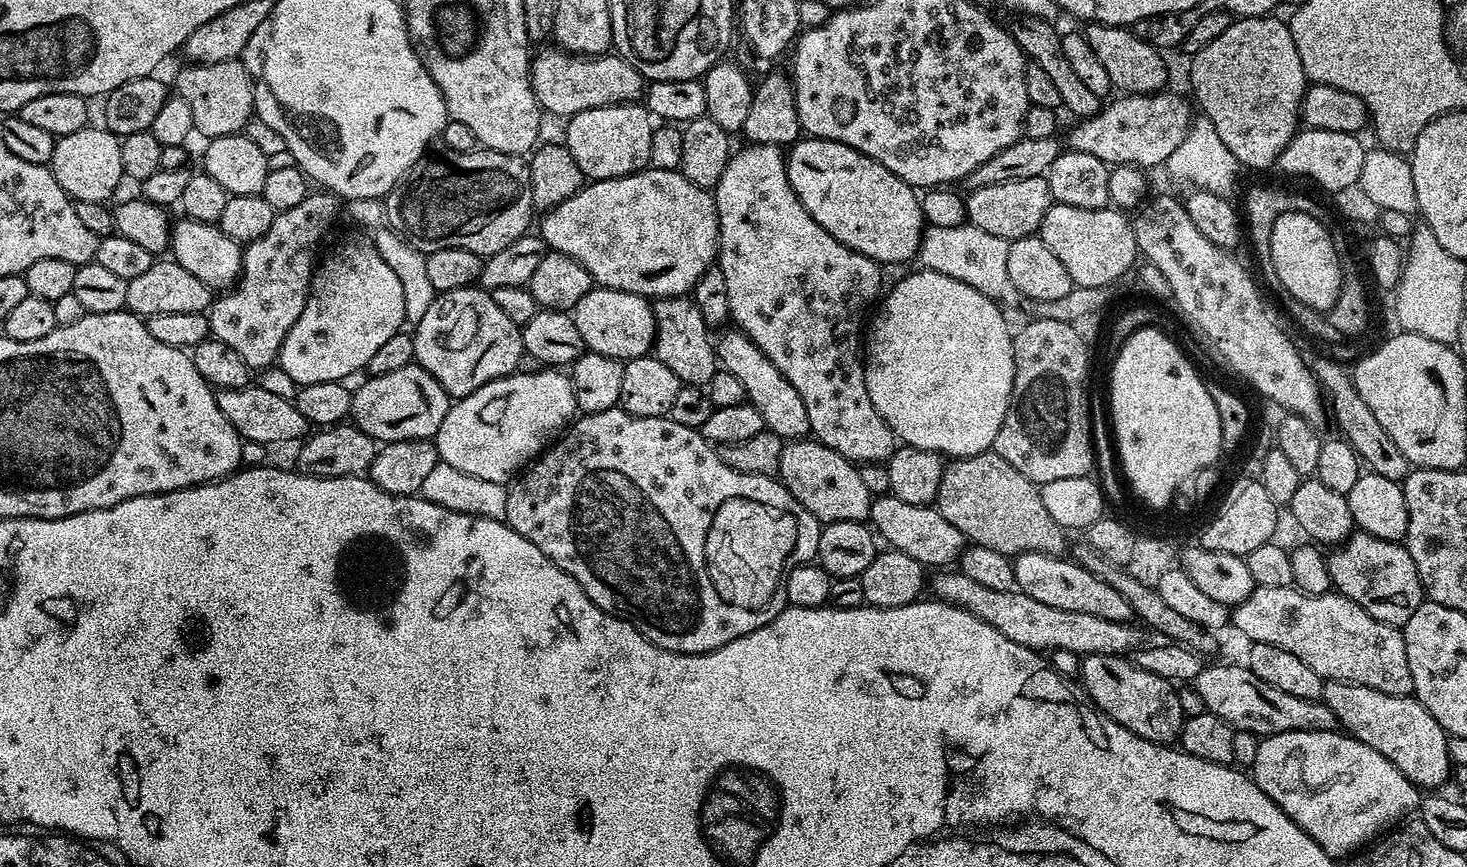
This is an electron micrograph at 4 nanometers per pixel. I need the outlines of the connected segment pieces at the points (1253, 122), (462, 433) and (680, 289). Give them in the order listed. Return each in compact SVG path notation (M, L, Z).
M1275 15L1246 16L1233 19L1223 34L1218 34L1202 50L1191 57L1192 92L1200 103L1199 111L1218 130L1218 138L1234 154L1237 165L1248 168L1272 168L1280 151L1292 141L1301 127L1300 103L1304 97L1306 77L1302 70L1302 58L1298 58L1298 46L1290 34L1287 23L1275 20Z
M541 368L534 374L515 372L479 387L474 394L459 397L450 407L434 437L443 463L486 482L505 485L537 459L572 422L577 413L572 379L556 368Z
M651 166L644 169L643 172L635 172L622 178L610 178L609 180L594 180L585 183L584 187L579 188L566 202L558 202L558 206L547 209L540 220L538 235L544 239L545 245L553 252L561 252L570 258L574 258L592 276L593 281L599 287L613 288L614 290L626 290L639 296L649 298L663 298L666 296L688 296L695 289L696 283L702 278L705 270L713 267L717 263L718 253L720 251L720 227L718 226L718 210L716 209L715 195L709 189L694 186L678 170L662 170Z

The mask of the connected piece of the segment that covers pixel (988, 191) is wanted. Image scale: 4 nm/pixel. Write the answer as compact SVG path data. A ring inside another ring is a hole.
M1044 176L1018 178L1016 182L998 182L996 186L972 188L969 193L964 202L967 223L978 226L978 230L998 234L998 238L1009 242L1037 235L1046 210L1054 203Z

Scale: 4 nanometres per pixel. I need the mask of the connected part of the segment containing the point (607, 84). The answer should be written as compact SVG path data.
M559 46L546 47L541 47L541 52L537 56L535 53L530 60L532 89L545 113L567 118L582 110L631 104L645 95L644 77L618 54L578 56L565 52Z

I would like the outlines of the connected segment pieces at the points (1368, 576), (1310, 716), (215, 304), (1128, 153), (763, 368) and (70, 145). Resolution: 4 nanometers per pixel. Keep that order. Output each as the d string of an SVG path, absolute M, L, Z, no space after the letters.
M1356 530L1345 543L1333 547L1326 559L1333 589L1382 622L1403 626L1426 599L1414 558L1403 543Z
M1221 662L1209 663L1196 676L1194 687L1196 687L1197 698L1204 703L1201 705L1218 718L1225 720L1237 732L1252 732L1255 736L1263 738L1283 732L1293 732L1294 730L1335 732L1338 728L1334 710L1330 710L1330 706L1326 706L1323 699L1294 698L1294 694L1286 694L1286 690L1278 690L1278 686L1270 686L1270 682L1262 682L1262 678L1258 678L1258 674L1254 674L1249 668L1242 666L1230 666Z
M316 190L298 206L277 212L270 230L243 249L240 279L227 294L213 299L207 313L211 335L231 346L249 370L263 370L277 363L282 342L308 301L312 274L318 267L316 251L336 220L336 203L333 193Z
M1168 91L1151 92L1145 96L1117 95L1113 104L1105 103L1095 116L1081 119L1077 128L1069 130L1067 147L1073 152L1094 154L1094 158L1109 166L1131 165L1147 170L1146 168L1152 168L1155 164L1163 165L1178 148L1194 119L1194 112L1188 109L1187 102L1178 93Z
M724 330L719 333L716 345L716 359L722 365L723 371L734 374L738 382L742 382L742 390L747 403L753 404L762 414L762 422L767 431L778 434L780 439L787 442L790 440L803 440L812 431L810 426L810 414L806 414L806 405L803 404L798 390L782 378L778 366L750 342L750 338L739 330Z
M89 126L82 130L74 130L74 134L66 134L57 139L52 155L51 170L58 186L73 201L98 202L111 201L120 180L125 179L122 170L121 137L109 132L103 126Z

